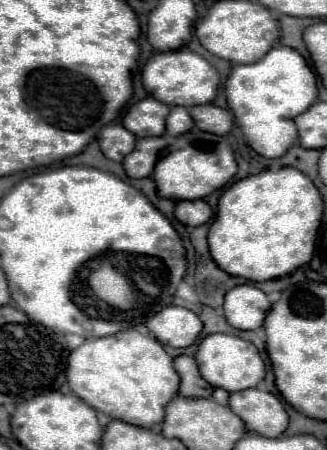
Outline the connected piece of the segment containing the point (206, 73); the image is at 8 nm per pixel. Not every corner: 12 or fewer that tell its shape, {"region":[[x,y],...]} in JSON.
{"region":[[189,49],[155,53],[143,87],[161,103],[211,103],[219,73]]}

